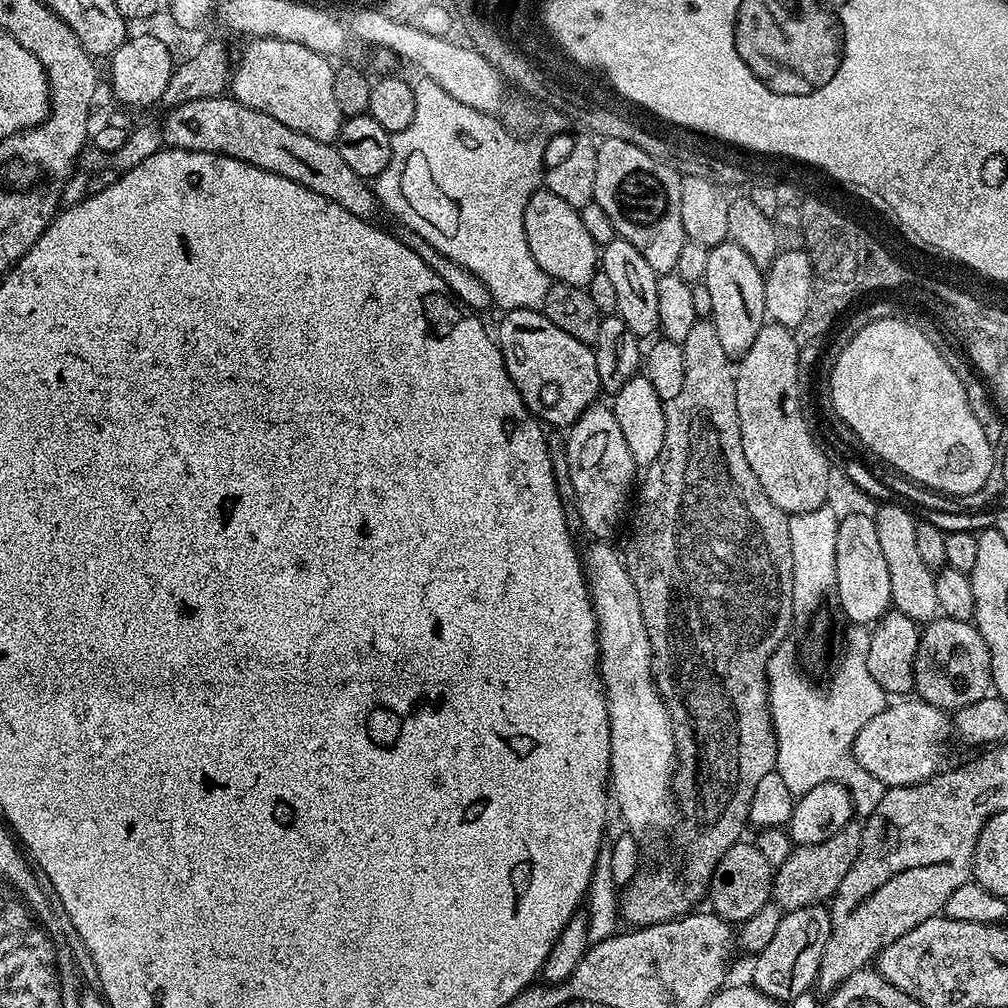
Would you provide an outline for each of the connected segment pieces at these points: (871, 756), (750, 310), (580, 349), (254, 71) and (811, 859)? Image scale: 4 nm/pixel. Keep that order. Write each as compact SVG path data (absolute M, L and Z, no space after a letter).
M900 698L889 703L882 714L874 714L874 718L858 730L852 756L888 788L921 784L945 767L948 735L951 737L953 732L953 721L945 709L930 706L919 698Z
M725 240L708 249L706 258L706 274L702 283L710 290L711 321L714 330L718 330L718 338L722 341L722 350L733 358L739 358L754 346L754 338L758 338L758 330L766 322L764 311L764 278L765 273L733 240Z
M514 308L503 316L496 329L496 341L519 396L543 423L554 428L571 427L597 401L602 390L593 347L559 329L539 309Z
M274 37L252 38L249 44L240 52L231 73L230 92L231 95L250 110L258 110L262 114L270 114L270 118L278 118L290 130L298 130L298 134L306 134L315 140L335 141L336 135L340 133L340 125L344 123L345 117L338 110L338 101L334 99L334 74L336 68L333 61L322 53L316 53L306 46L300 46L297 42L282 41Z
M853 822L845 826L834 838L818 842L814 846L793 847L791 854L775 869L772 878L772 900L784 912L808 908L811 904L824 904L833 895L834 886L846 878L846 870L854 866L862 842L862 827Z

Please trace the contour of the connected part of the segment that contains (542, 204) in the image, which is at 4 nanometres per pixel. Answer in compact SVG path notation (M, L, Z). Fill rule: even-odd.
M547 190L533 192L530 202L526 202L524 225L530 254L534 254L534 262L542 266L548 277L557 284L588 287L590 278L594 278L598 270L598 245L590 238L586 226L582 226L577 208L562 202L558 194L550 194Z

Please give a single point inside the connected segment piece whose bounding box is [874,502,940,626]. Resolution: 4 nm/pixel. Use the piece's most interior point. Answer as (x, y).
(912, 590)

